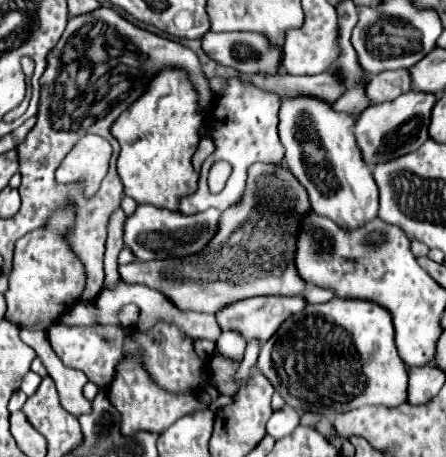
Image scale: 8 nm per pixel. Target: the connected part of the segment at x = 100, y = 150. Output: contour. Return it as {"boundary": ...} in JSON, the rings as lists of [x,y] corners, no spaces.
{"boundary":[[[85,135],[77,145],[65,155],[63,163],[55,173],[59,183],[71,183],[81,179],[85,181],[87,195],[93,195],[109,169],[111,145],[99,135]]]}

